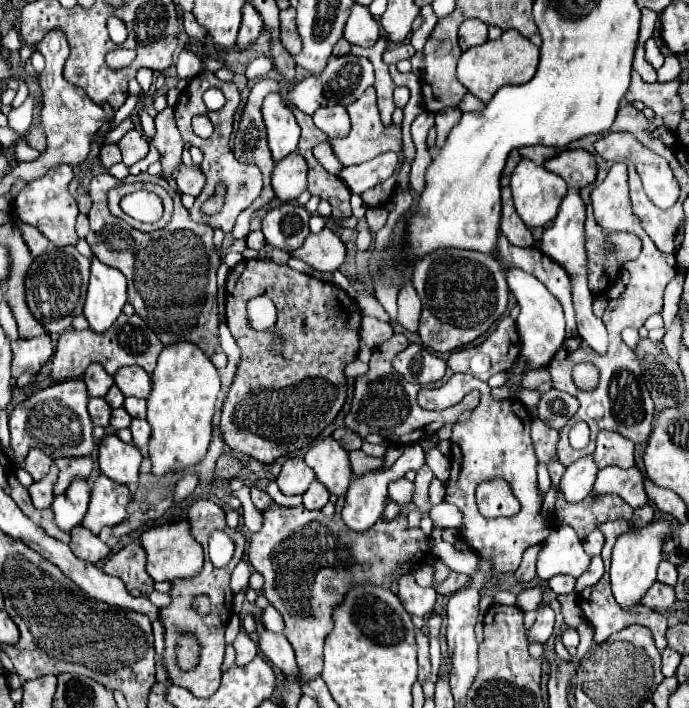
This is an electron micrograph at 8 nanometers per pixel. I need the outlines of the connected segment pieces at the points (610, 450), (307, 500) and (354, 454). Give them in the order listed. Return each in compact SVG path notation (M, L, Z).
M600 431L596 439L594 463L598 469L616 465L622 469L634 467L634 443L616 431Z
M314 481L308 491L304 493L304 507L306 509L322 509L330 499L330 491L326 491L326 487L322 487L322 483Z
M358 449L358 451L350 451L350 463L352 463L354 475L356 475L356 477L362 477L362 475L366 475L366 473L370 473L370 471L380 469L382 463L384 463L384 459L380 459L380 457L370 457L370 455L366 455L364 451Z

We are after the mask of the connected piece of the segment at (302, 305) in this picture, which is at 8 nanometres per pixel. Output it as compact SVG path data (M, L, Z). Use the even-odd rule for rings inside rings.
M242 259L236 267L230 269L226 283L226 323L234 341L240 347L240 363L236 367L234 381L228 389L228 395L222 403L220 431L224 441L238 453L250 455L256 461L270 465L278 461L278 457L290 455L298 449L304 449L316 439L340 413L346 401L346 377L344 367L356 359L360 351L360 311L352 303L352 325L350 315L342 305L342 291L316 277L294 271L288 265L278 265L274 261L260 259ZM266 295L274 301L278 309L278 321L270 331L254 331L250 321L246 319L246 303L252 297ZM272 335L280 335L284 339L284 351L274 355L270 351Z

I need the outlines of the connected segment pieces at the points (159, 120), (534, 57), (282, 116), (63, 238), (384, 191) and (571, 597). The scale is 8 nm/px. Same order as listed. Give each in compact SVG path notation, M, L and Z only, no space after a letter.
M166 107L154 117L156 123L156 135L152 137L152 145L160 151L160 163L162 163L162 177L170 179L174 171L182 165L182 151L184 141L180 137L180 131L176 127L174 108Z
M510 29L504 31L500 39L482 43L478 47L466 49L458 61L458 81L478 99L488 103L492 95L504 85L522 85L528 83L538 67L538 47L532 45L524 35Z
M270 93L262 105L262 117L268 131L268 145L274 161L284 159L288 153L296 151L300 139L300 127L286 103L282 103L280 93Z
M62 163L58 167L52 167L46 175L30 181L26 185L26 189L14 201L16 215L24 223L30 223L36 229L40 229L58 247L74 245L78 241L78 235L74 229L76 217L78 217L78 205L76 205L76 199L68 193L68 183L72 179L74 179L74 169L70 165Z
M396 173L386 181L386 183L380 183L368 191L362 193L362 201L368 205L368 207L380 207L384 205L384 201L388 201L394 193L394 185L396 185Z
M576 594L558 595L558 601L561 604L561 612L563 614L563 623L569 628L577 629L584 621L580 604L578 603L578 596Z

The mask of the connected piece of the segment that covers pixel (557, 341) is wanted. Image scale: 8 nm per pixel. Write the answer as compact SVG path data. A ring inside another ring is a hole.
M510 269L506 273L506 281L510 283L510 291L514 293L518 305L520 305L520 315L516 319L518 335L520 335L520 357L524 359L526 371L536 371L542 367L550 365L550 359L554 357L554 351L564 343L566 333L564 333L564 313L562 313L562 303L550 295L546 285L542 285L534 275L528 275L520 269Z

